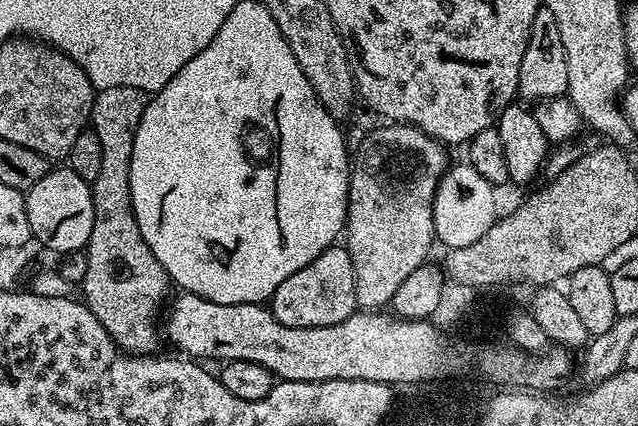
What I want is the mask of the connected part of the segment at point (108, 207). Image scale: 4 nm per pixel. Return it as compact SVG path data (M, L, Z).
M107 88L96 91L93 100L93 116L91 129L99 136L99 144L103 144L103 165L99 167L99 176L92 182L93 207L95 208L95 224L91 228L89 244L83 251L85 257L85 295L83 301L94 316L103 324L103 328L117 345L118 351L127 354L149 356L154 353L159 338L159 318L157 309L166 305L170 297L171 279L163 264L155 260L155 252L147 248L147 240L143 240L143 232L139 232L139 220L135 220L135 208L131 200L131 148L135 140L135 132L139 128L139 120L143 120L143 112L147 108L150 95L139 88Z

